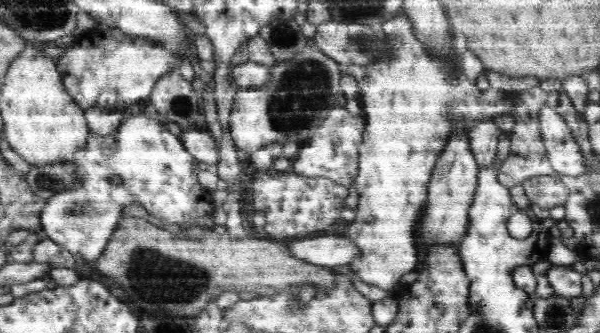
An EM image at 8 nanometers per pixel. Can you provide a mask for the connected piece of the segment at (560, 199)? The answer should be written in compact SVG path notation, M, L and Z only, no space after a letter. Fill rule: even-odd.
M533 176L524 180L521 186L531 199L532 204L543 209L564 205L567 202L567 196L569 196L566 183L560 176Z

